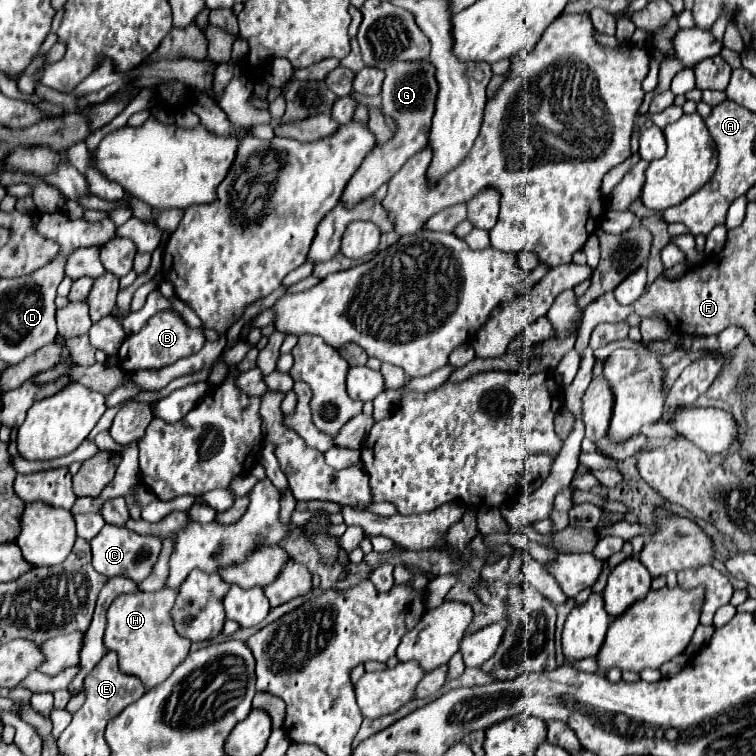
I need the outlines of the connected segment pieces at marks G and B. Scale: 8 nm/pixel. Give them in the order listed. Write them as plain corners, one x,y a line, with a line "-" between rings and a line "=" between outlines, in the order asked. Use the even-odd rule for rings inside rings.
430,60
396,62
390,68
386,68
386,78
382,84
382,114
392,118
398,130
386,144
376,144
376,148
372,148
372,152
364,158
364,162
348,182
348,188
344,190
342,202
346,206
354,206
360,200
372,196
404,166
404,162
410,156
414,156
418,150
428,146
428,134
430,134
434,104
438,94
438,82
434,74
436,68
430,64
=
158,312
154,314
138,334
130,334
120,350
118,350
118,362
124,372
138,372
138,370
160,370
164,366
174,364
180,358
196,354
204,346
202,330
194,330
188,324
182,322
182,318
176,312

